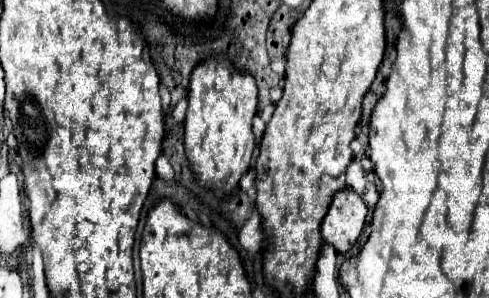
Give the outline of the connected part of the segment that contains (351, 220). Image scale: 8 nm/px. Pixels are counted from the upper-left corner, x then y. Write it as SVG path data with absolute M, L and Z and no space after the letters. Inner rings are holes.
M346 188L342 192L336 192L328 214L322 220L324 242L334 246L338 254L348 252L364 228L366 214L366 204L354 190Z

